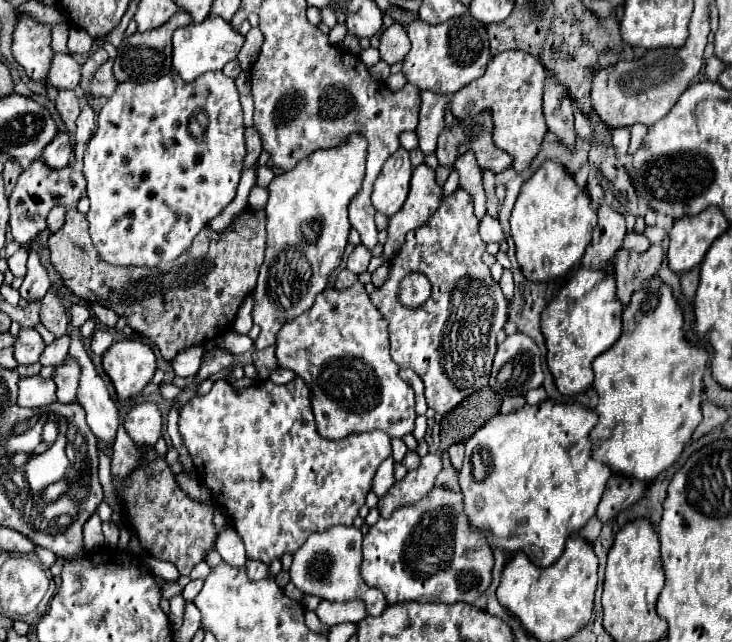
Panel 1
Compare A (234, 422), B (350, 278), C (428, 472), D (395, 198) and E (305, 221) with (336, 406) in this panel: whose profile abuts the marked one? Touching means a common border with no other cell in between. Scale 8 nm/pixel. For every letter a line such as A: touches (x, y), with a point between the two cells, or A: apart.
A: touches (315, 422)
B: touches (347, 288)
C: apart
D: apart
E: touches (298, 315)

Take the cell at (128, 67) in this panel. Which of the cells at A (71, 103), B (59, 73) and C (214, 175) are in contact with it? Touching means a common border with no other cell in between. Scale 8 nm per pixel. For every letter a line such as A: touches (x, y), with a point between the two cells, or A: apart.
A: apart
B: apart
C: touches (146, 80)

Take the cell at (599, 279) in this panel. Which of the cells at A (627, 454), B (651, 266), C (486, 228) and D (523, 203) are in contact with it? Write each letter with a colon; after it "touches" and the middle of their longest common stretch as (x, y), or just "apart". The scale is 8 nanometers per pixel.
A: touches (608, 347)
B: touches (616, 289)
C: apart
D: touches (571, 271)

